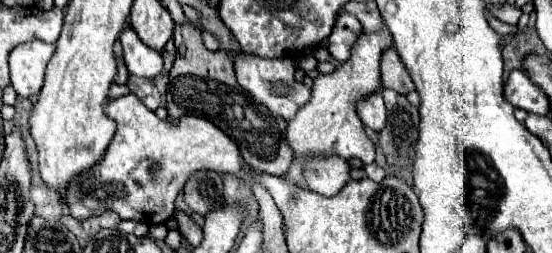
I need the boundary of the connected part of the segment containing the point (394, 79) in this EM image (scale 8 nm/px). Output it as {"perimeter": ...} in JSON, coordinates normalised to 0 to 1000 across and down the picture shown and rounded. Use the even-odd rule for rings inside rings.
{"perimeter":[[[703,190],[703,198],[692,206],[688,285],[692,285],[692,316],[688,316],[692,348],[717,356],[728,379],[736,379],[736,372],[743,372],[743,364],[754,356],[754,340],[746,324],[746,300],[736,277],[732,245],[725,237],[717,190]]]}

